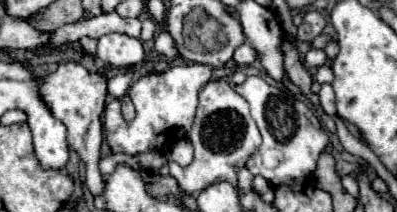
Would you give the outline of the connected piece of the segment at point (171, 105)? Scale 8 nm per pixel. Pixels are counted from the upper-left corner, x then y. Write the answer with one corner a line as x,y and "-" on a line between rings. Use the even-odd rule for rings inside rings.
190,63
190,65
176,65
162,73
150,73
134,81
128,95
134,101
136,117
134,121
126,123
120,113
120,99
112,99
104,111
104,127
106,139
112,153
126,153
138,155
148,151
164,153
166,147
172,143
186,139
190,135
190,127
198,109
198,91
208,83
212,77
212,69
208,65

